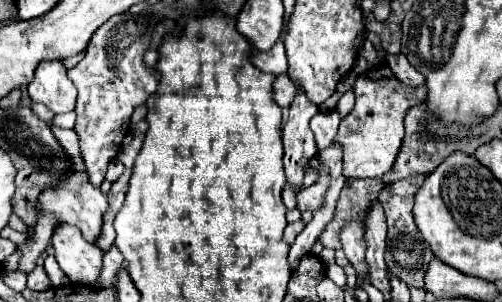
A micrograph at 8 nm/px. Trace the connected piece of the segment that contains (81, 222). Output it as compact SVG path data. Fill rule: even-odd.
M53 128L59 144L65 148L71 164L73 166L73 174L69 178L65 178L61 184L55 186L55 190L45 190L41 196L39 196L39 210L41 210L41 216L37 220L37 226L35 226L35 234L33 238L27 242L27 244L21 244L19 246L19 252L21 252L21 260L19 260L19 272L23 274L29 274L35 266L37 266L37 258L43 254L43 244L47 244L51 240L51 232L53 232L53 226L57 222L71 222L75 224L81 232L83 232L83 238L89 240L89 242L95 242L99 238L99 232L101 232L101 226L103 226L103 212L107 210L107 196L101 194L99 188L91 186L89 180L87 180L87 172L85 172L85 166L83 166L83 160L79 156L79 140L77 140L77 134L73 130L61 130L61 128Z

